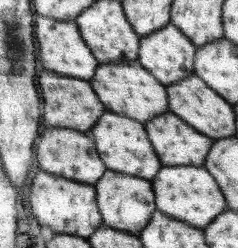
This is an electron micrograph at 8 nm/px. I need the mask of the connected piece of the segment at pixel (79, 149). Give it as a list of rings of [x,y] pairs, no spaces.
[[[59,127],[43,128],[34,149],[40,171],[80,184],[94,186],[106,169],[93,148],[93,142],[75,130]]]

